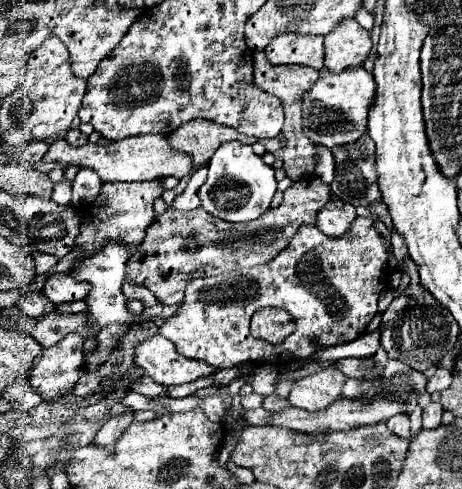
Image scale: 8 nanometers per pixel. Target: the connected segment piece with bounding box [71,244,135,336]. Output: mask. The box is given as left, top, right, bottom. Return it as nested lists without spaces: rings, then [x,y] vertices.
[[[107,244],[107,248],[103,248],[101,252],[97,252],[95,256],[87,258],[83,264],[83,268],[79,268],[79,272],[75,272],[75,280],[79,282],[89,282],[93,286],[93,292],[85,298],[89,310],[87,314],[91,314],[91,328],[97,336],[97,332],[101,328],[105,328],[107,324],[131,324],[133,322],[133,314],[125,308],[125,296],[121,292],[121,284],[125,278],[125,264],[127,264],[129,256],[127,252],[123,252],[123,248],[119,248],[119,244]]]

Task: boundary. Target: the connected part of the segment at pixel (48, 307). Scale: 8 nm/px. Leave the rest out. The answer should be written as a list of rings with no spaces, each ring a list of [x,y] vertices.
[[[29,292],[29,294],[19,296],[15,306],[29,316],[41,316],[43,312],[51,312],[55,308],[55,304],[47,296],[41,296],[37,292]]]

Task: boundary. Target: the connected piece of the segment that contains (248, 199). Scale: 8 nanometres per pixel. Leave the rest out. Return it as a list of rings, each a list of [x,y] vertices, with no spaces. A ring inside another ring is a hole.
[[[241,142],[223,144],[209,162],[209,178],[199,190],[201,206],[221,220],[227,222],[251,222],[257,220],[271,208],[271,200],[277,192],[275,170],[267,166],[261,156],[253,152],[251,146]],[[235,186],[241,186],[241,192],[231,192]]]

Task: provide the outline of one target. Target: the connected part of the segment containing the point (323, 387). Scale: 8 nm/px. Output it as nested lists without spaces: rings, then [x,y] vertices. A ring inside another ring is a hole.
[[[337,368],[319,370],[317,374],[305,376],[295,382],[293,390],[289,392],[289,402],[291,406],[303,408],[307,412],[325,410],[341,398],[345,380],[345,374]]]

